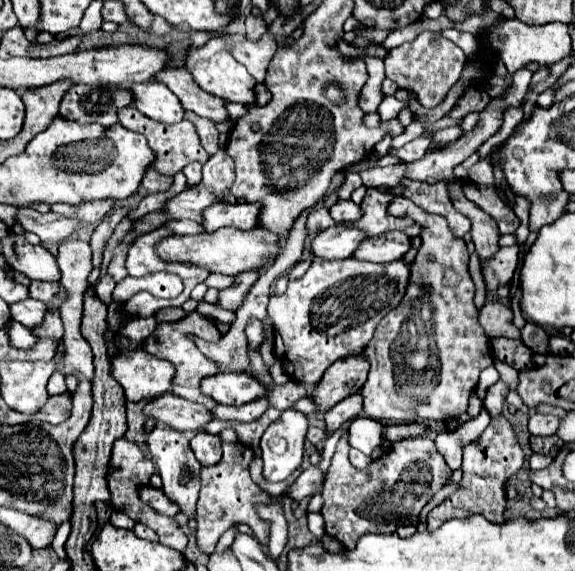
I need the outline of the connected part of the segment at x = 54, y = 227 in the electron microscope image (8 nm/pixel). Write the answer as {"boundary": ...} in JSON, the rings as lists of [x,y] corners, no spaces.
{"boundary":[[[21,209],[17,215],[17,221],[23,225],[25,231],[33,231],[41,237],[43,243],[61,243],[67,237],[71,237],[77,227],[79,219],[67,219],[63,215],[51,215],[51,213],[37,213],[33,209]]]}

